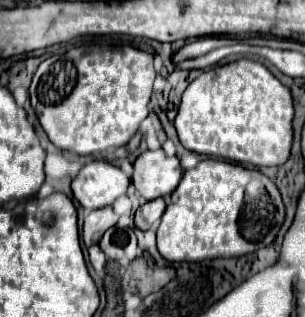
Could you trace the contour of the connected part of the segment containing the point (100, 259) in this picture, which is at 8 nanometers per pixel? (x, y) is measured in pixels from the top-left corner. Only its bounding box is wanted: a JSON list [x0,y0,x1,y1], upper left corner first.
[89,245,107,275]

